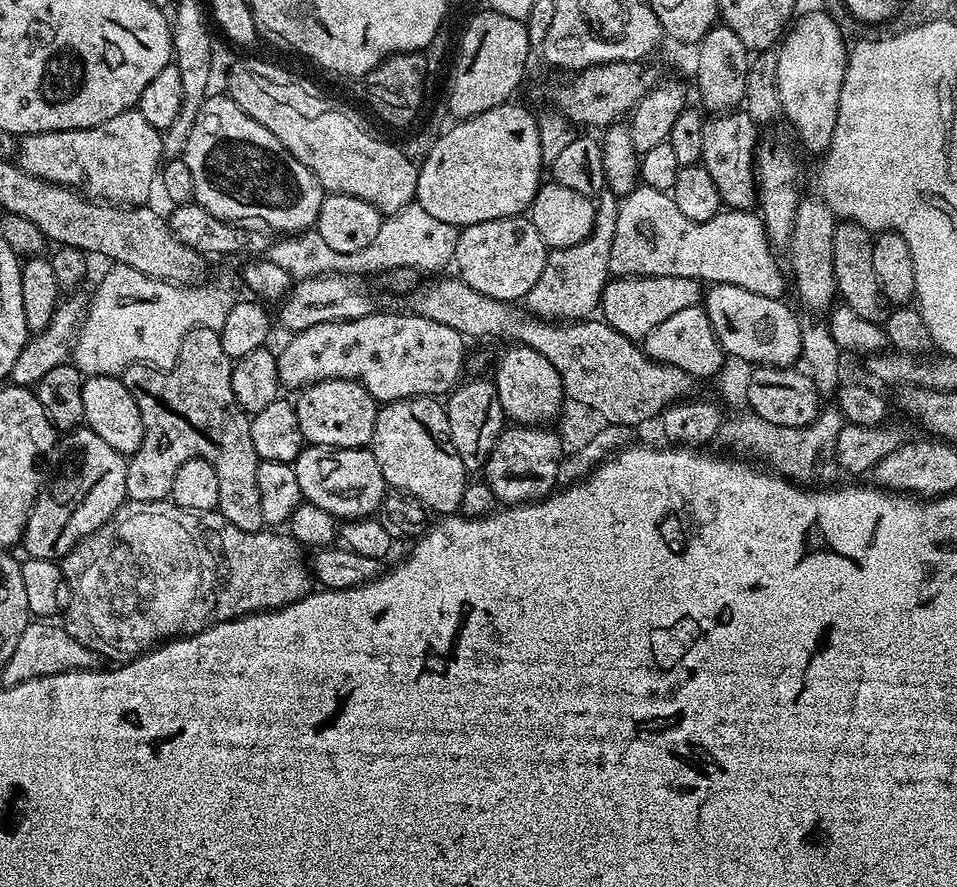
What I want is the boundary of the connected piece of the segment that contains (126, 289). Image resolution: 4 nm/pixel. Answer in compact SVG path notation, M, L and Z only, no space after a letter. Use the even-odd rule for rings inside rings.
M117 264L109 269L109 272L101 278L92 300L90 296L87 301L84 323L80 325L80 333L76 335L74 363L85 377L120 376L124 369L132 364L148 364L152 368L168 372L178 362L178 350L182 346L182 338L186 338L190 329L220 329L234 303L231 290L223 288L220 284L201 283L199 286L171 284L168 280L152 278L125 264Z

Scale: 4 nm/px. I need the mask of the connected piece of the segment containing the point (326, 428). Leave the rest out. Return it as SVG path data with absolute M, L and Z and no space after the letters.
M323 380L317 384L310 384L307 388L299 389L297 396L300 397L295 397L294 403L296 406L296 413L298 414L298 426L302 426L302 434L309 445L321 444L327 448L362 448L371 445L372 435L374 434L374 422L376 421L376 414L378 411L378 402L356 380Z

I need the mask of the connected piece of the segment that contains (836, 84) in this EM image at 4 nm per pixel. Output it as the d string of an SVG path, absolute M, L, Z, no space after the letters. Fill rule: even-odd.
M808 12L797 19L787 29L786 35L779 41L776 57L776 89L780 99L780 110L783 117L790 118L797 136L812 152L823 154L828 151L834 138L834 126L838 122L840 91L844 81L844 71L848 65L849 45L844 45L844 32L836 25L832 16L824 12Z

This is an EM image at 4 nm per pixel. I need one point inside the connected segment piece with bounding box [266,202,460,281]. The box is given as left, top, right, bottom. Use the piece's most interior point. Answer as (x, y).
(411, 238)

